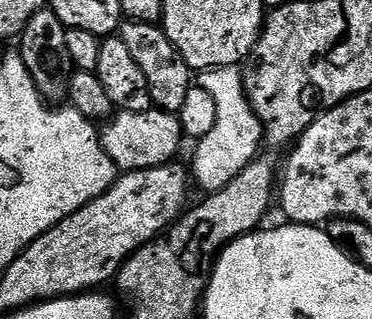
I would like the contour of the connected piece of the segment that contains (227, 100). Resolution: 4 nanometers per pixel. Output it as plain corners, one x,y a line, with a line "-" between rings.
236,67
227,69
206,69
199,74
199,88
210,91
214,99
216,122
214,131
208,137
199,138
195,142
196,154
192,157
190,173
198,184
204,188
205,194
216,193
230,183
261,152
264,139
264,127
250,107
248,97
244,94
244,78

